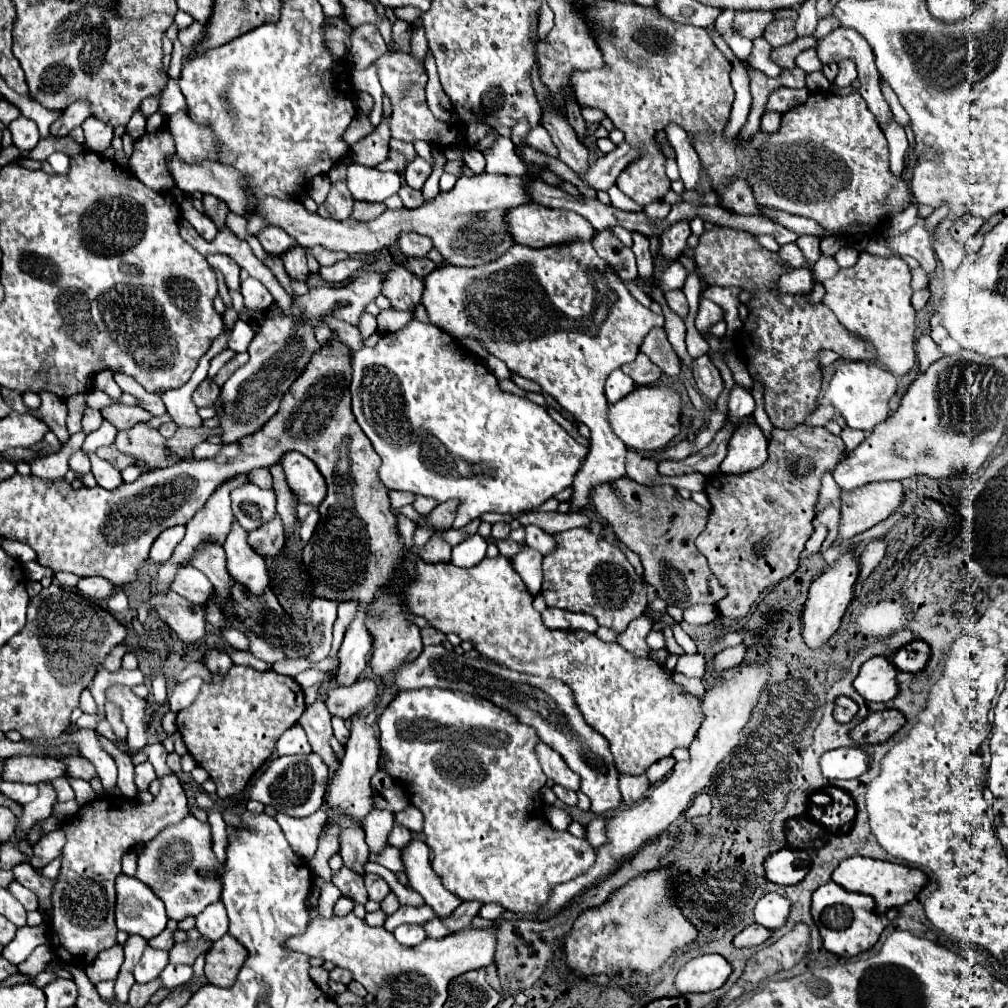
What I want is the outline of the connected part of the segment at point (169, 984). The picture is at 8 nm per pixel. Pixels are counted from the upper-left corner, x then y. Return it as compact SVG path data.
M168 964L164 972L160 974L160 980L164 988L174 988L180 984L186 984L192 978L192 966L186 964Z

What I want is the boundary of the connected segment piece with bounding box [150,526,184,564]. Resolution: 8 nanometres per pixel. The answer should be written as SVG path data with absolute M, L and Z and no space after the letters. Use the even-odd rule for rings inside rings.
M174 526L170 530L164 530L158 540L154 542L152 550L150 550L150 560L162 564L166 562L166 558L170 558L170 554L174 552L176 544L184 538L184 526Z

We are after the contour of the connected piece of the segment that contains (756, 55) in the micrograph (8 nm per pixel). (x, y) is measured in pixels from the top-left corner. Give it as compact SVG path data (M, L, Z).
M756 38L754 40L754 48L752 48L752 52L750 52L746 62L748 62L748 66L764 72L766 76L776 78L780 74L780 66L770 60L770 52L772 52L772 46L766 44L764 38Z

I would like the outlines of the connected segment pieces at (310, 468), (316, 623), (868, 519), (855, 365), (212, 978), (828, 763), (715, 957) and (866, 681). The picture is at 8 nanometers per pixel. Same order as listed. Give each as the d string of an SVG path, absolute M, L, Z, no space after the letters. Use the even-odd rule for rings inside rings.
M286 452L280 464L284 468L286 482L296 494L298 502L320 506L326 498L326 480L316 468L316 464L298 452Z
M316 598L310 604L310 620L306 624L306 634L312 644L312 652L308 656L310 662L320 662L328 656L332 646L332 624L336 620L336 602L326 598Z
M872 482L858 490L842 494L840 540L850 540L856 534L892 516L904 502L902 482Z
M842 362L828 386L828 390L824 392L824 398L830 400L830 404L844 416L846 424L850 428L856 430L864 430L870 432L874 430L876 424L884 422L890 414L888 402L896 392L896 376L878 366L876 362Z
M224 934L206 952L204 970L206 970L208 982L220 988L230 988L244 960L246 960L246 948L230 934Z
M848 746L848 748L836 748L826 752L820 758L822 774L828 780L852 780L862 776L870 768L870 756L860 750L858 746Z
M704 954L690 960L676 976L676 988L686 992L718 990L732 974L730 962L720 954Z
M874 656L862 664L854 688L868 702L888 702L898 694L896 674L898 670L888 658Z

